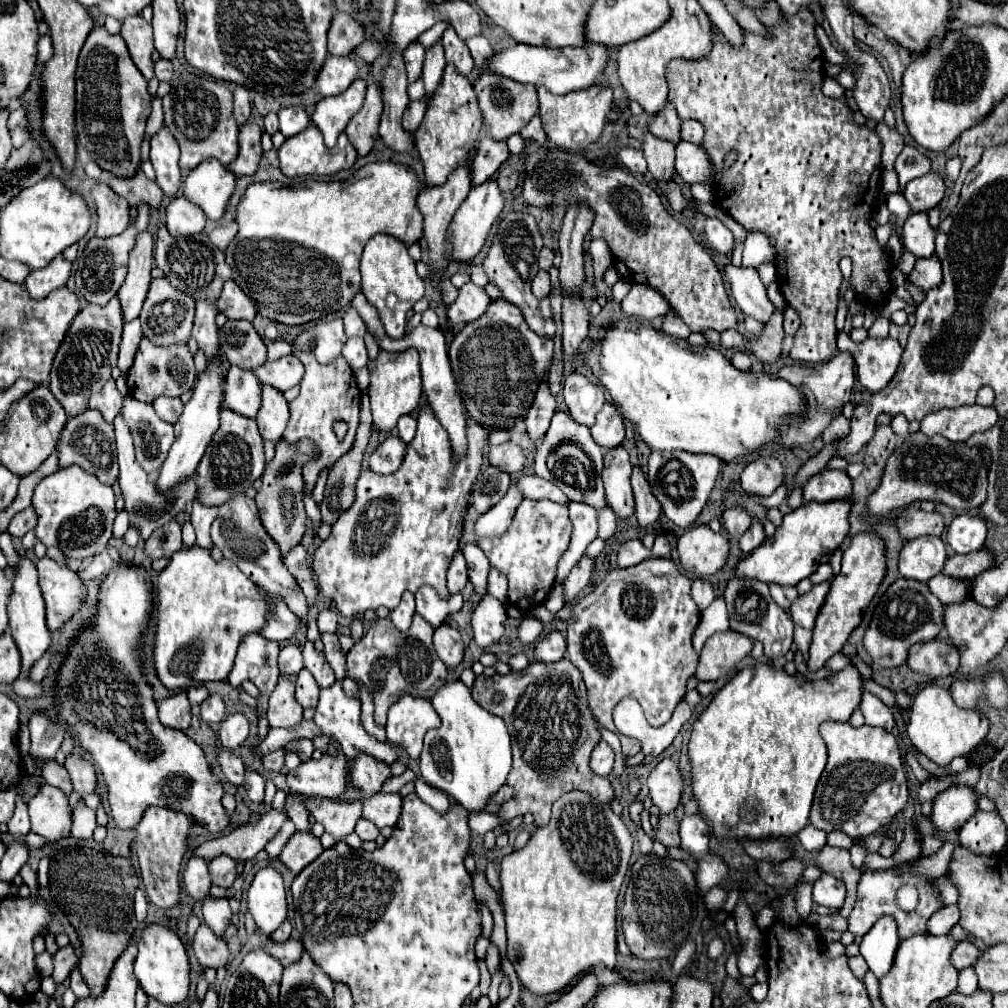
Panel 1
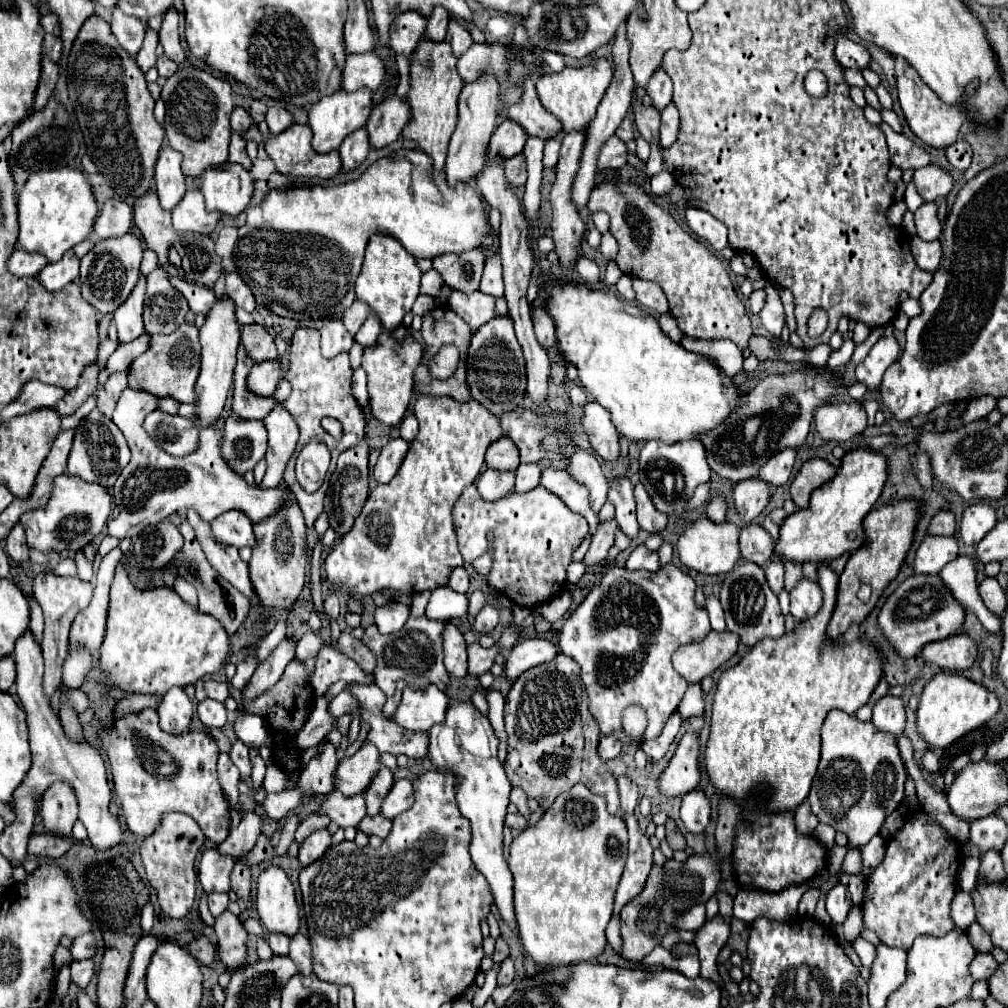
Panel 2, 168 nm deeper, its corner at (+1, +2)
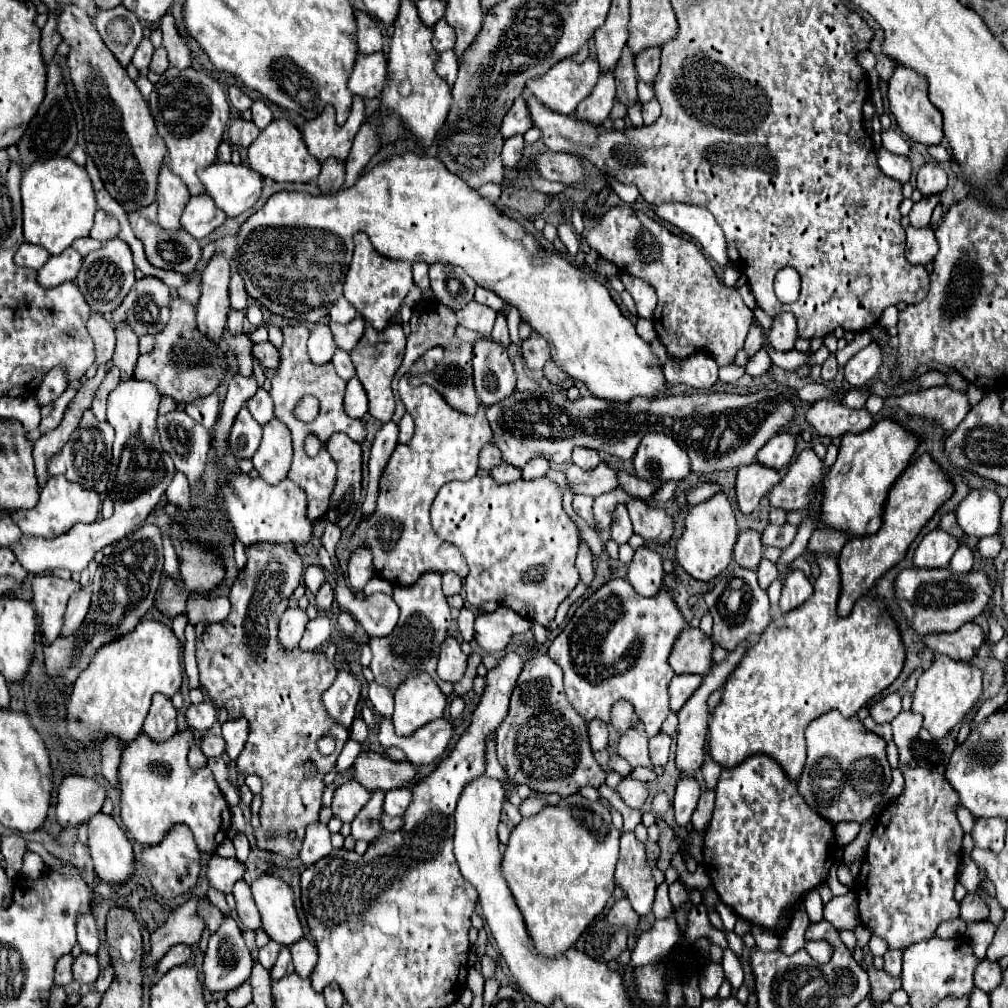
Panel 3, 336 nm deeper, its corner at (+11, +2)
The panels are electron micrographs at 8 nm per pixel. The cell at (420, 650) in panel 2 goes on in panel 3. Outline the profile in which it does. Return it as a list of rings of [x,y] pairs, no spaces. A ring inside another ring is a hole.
[[[425,573],[411,587],[397,585],[393,591],[393,597],[401,609],[401,617],[399,617],[397,627],[393,629],[391,635],[387,635],[383,639],[369,641],[369,647],[373,651],[373,661],[369,667],[375,675],[375,681],[379,685],[389,687],[389,689],[397,689],[397,685],[403,683],[405,679],[425,671],[435,679],[435,683],[443,695],[451,695],[453,685],[441,681],[439,675],[435,673],[437,659],[439,659],[439,647],[441,647],[443,639],[447,637],[447,627],[451,623],[447,597],[441,591],[441,575],[439,573]]]

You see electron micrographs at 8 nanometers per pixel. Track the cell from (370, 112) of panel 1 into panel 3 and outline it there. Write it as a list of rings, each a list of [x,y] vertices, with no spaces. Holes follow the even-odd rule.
[[[331,159],[331,161],[325,161],[321,167],[321,173],[317,177],[317,187],[321,191],[337,191],[343,187],[343,179],[345,179],[343,163]]]

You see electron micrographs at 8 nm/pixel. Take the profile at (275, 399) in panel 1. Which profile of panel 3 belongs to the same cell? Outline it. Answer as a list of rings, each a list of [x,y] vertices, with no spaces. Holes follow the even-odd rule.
[[[273,419],[271,423],[263,425],[263,441],[255,457],[251,459],[261,479],[265,479],[267,483],[283,481],[289,473],[291,457],[293,457],[293,447],[291,447],[289,429],[279,419]]]

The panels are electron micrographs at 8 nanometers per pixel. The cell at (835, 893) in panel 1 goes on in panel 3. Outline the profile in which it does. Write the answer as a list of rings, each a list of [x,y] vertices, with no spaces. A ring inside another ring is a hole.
[[[849,891],[843,897],[833,897],[827,905],[825,905],[825,919],[837,929],[855,929],[861,925],[859,921],[859,909],[857,909],[857,897],[853,895],[853,891]]]

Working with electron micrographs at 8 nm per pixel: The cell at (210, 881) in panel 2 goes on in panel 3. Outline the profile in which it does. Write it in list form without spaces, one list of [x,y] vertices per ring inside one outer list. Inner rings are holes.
[[[213,855],[211,861],[207,863],[209,883],[225,895],[233,891],[235,881],[241,881],[245,871],[247,871],[247,867],[243,863],[239,863],[237,859],[221,859],[219,855]]]

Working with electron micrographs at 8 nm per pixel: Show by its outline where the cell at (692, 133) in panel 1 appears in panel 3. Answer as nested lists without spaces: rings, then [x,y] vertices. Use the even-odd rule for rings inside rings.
[[[657,99],[643,103],[643,123],[651,125],[653,121],[657,121],[657,117],[661,115],[661,105],[657,103]]]

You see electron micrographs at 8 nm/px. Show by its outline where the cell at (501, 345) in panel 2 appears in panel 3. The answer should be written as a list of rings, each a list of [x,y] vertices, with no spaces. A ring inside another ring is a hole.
[[[479,339],[473,345],[473,369],[475,389],[483,405],[495,405],[515,391],[515,369],[503,345]]]

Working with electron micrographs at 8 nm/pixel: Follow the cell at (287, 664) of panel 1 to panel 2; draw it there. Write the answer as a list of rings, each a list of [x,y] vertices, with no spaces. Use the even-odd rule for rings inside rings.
[[[307,631],[299,641],[297,641],[297,649],[295,649],[295,659],[305,663],[307,659],[313,659],[319,651],[319,647],[323,645],[323,639],[319,637],[319,633]]]

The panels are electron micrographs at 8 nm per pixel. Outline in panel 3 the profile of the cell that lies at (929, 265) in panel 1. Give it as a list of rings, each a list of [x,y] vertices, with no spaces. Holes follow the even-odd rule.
[[[907,227],[907,261],[909,263],[919,263],[919,265],[927,265],[933,261],[935,253],[939,251],[939,245],[935,241],[935,233],[931,227],[923,227],[923,229],[915,229],[915,227]]]

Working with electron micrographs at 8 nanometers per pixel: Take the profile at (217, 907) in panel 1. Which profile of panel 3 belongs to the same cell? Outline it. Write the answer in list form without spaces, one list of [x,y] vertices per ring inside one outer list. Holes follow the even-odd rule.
[[[225,917],[221,927],[217,929],[217,933],[213,933],[211,939],[209,939],[209,947],[207,947],[205,963],[203,963],[203,985],[211,993],[233,991],[243,981],[249,979],[251,967],[253,967],[253,959],[251,959],[251,953],[249,953],[245,941],[243,941],[243,935],[241,935],[237,923],[231,917]]]

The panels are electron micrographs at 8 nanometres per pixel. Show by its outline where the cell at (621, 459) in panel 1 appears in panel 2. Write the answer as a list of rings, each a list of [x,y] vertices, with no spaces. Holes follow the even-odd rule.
[[[611,475],[609,481],[609,501],[615,507],[615,519],[619,529],[627,537],[635,537],[639,533],[639,525],[635,519],[635,499],[633,499],[633,483],[627,477]]]

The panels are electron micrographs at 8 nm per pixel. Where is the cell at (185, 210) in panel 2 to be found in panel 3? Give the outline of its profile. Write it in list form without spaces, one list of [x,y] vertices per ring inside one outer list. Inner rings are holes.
[[[195,195],[189,199],[189,203],[183,211],[181,225],[197,241],[201,241],[209,233],[213,233],[225,219],[227,219],[227,215],[217,209],[217,205],[213,203],[213,199],[209,195]]]

